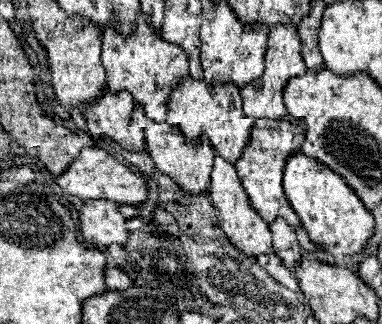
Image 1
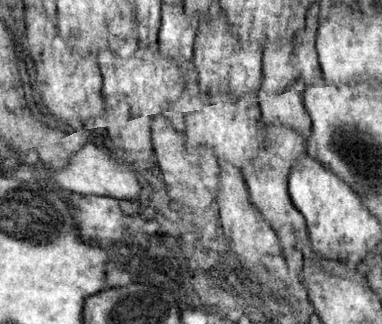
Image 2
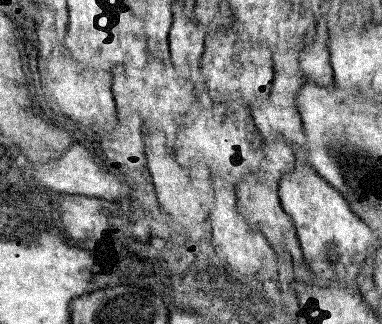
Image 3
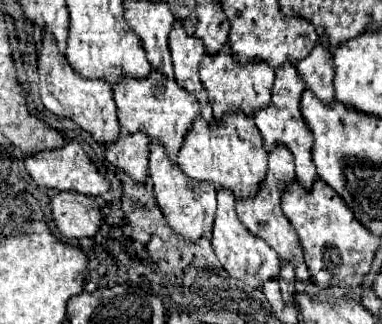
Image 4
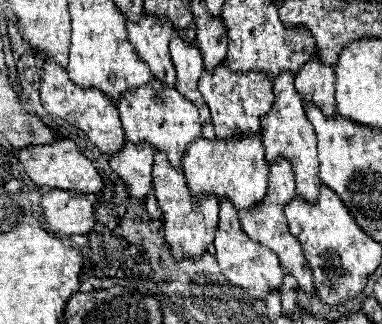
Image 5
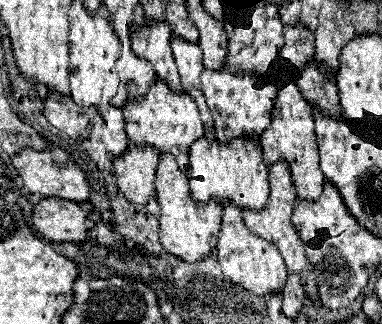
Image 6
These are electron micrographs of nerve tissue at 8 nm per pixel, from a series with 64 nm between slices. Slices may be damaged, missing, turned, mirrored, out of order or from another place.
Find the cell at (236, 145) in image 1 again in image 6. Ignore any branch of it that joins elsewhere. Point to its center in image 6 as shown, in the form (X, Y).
(235, 172)

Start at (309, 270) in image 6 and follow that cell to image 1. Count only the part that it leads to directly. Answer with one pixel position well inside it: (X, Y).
(271, 143)

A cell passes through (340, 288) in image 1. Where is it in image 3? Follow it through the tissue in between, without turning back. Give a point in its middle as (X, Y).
(337, 316)

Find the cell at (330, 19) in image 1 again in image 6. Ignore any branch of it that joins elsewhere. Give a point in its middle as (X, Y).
(379, 85)

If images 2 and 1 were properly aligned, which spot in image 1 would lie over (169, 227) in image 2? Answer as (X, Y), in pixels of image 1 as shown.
(166, 229)

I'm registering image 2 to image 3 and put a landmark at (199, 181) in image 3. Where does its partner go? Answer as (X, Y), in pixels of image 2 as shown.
(209, 179)

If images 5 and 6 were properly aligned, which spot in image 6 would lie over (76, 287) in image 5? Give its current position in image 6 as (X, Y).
(75, 298)

